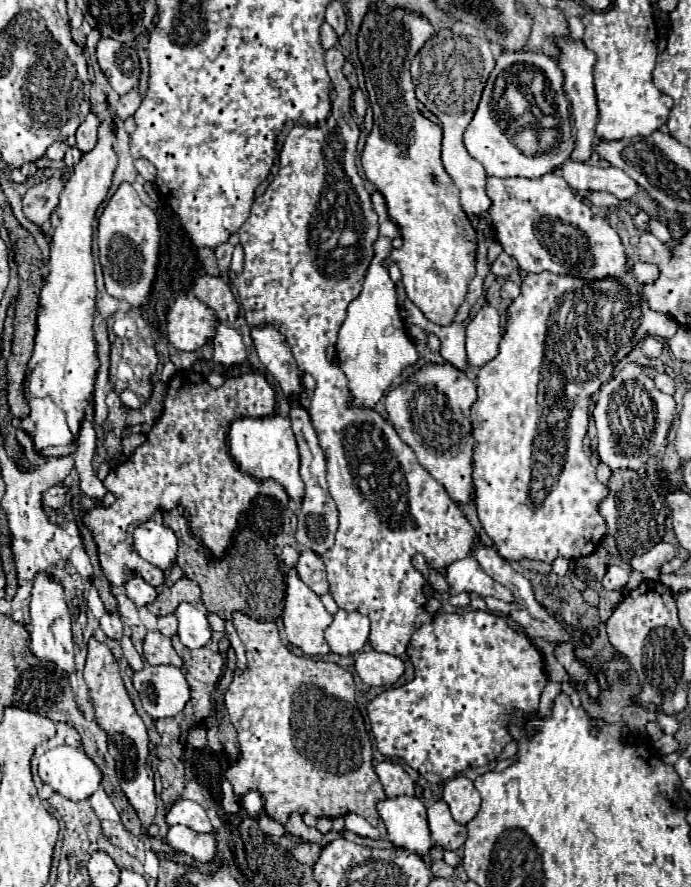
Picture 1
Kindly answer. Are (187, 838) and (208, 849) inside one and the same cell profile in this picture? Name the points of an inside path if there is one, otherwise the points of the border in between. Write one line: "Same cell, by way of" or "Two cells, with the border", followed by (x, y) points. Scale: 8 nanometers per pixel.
Same cell, by way of (192, 849)

